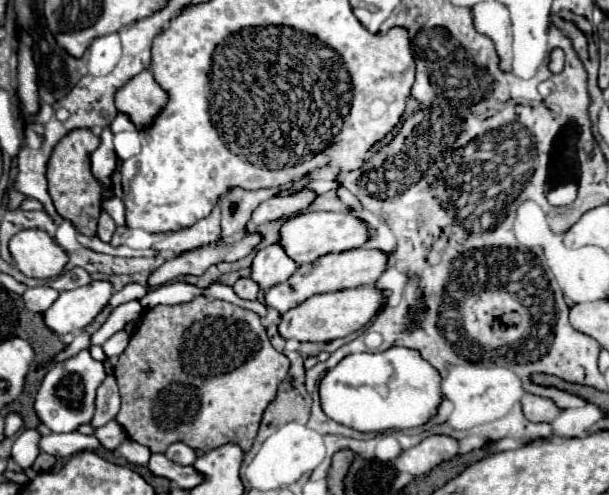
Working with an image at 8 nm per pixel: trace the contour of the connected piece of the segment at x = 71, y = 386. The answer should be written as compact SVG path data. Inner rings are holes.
M88 349L66 359L64 363L56 363L46 373L46 377L38 389L38 395L36 395L34 409L40 417L40 421L46 427L50 427L54 433L70 433L70 431L76 431L78 425L90 423L90 419L94 415L96 389L100 387L104 377L106 377L104 363L96 361Z

